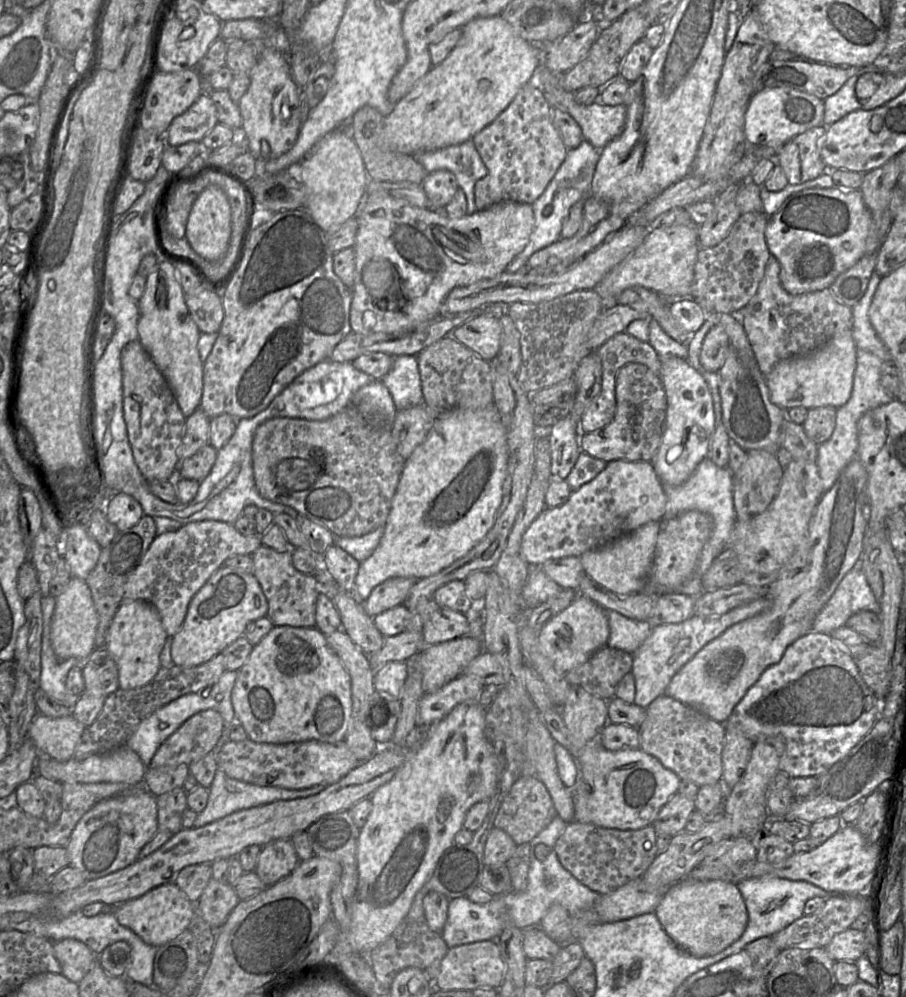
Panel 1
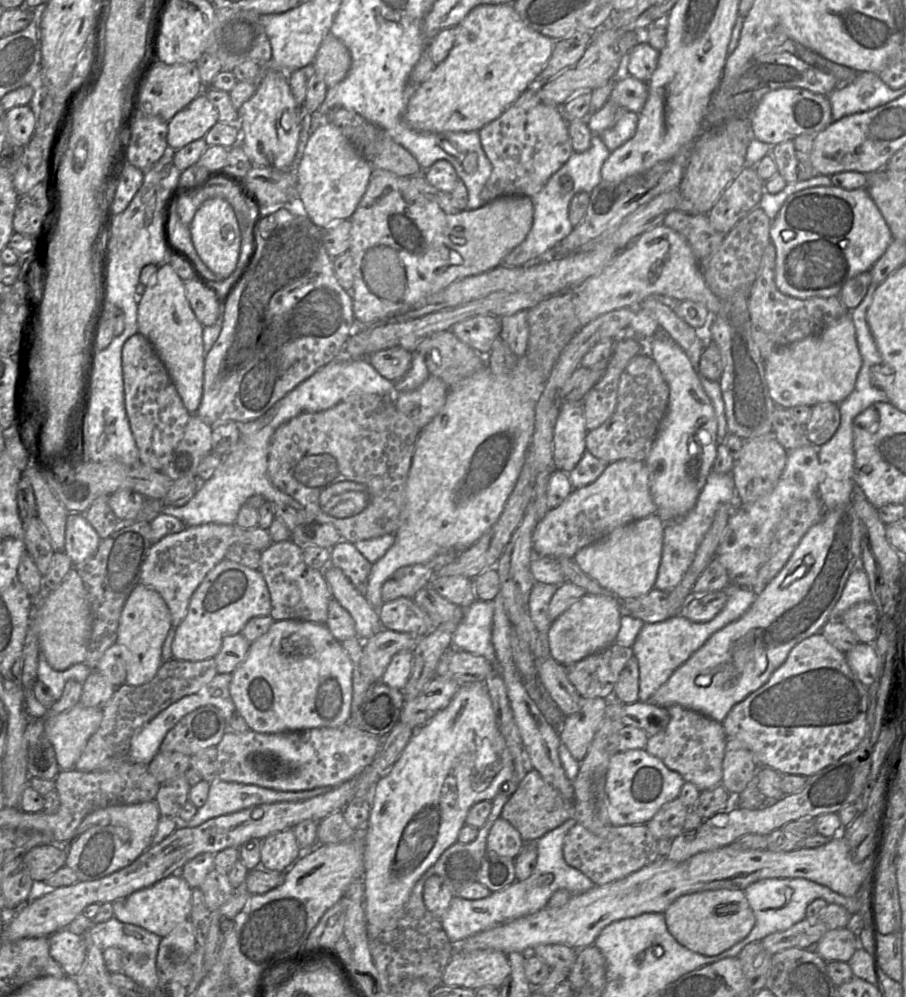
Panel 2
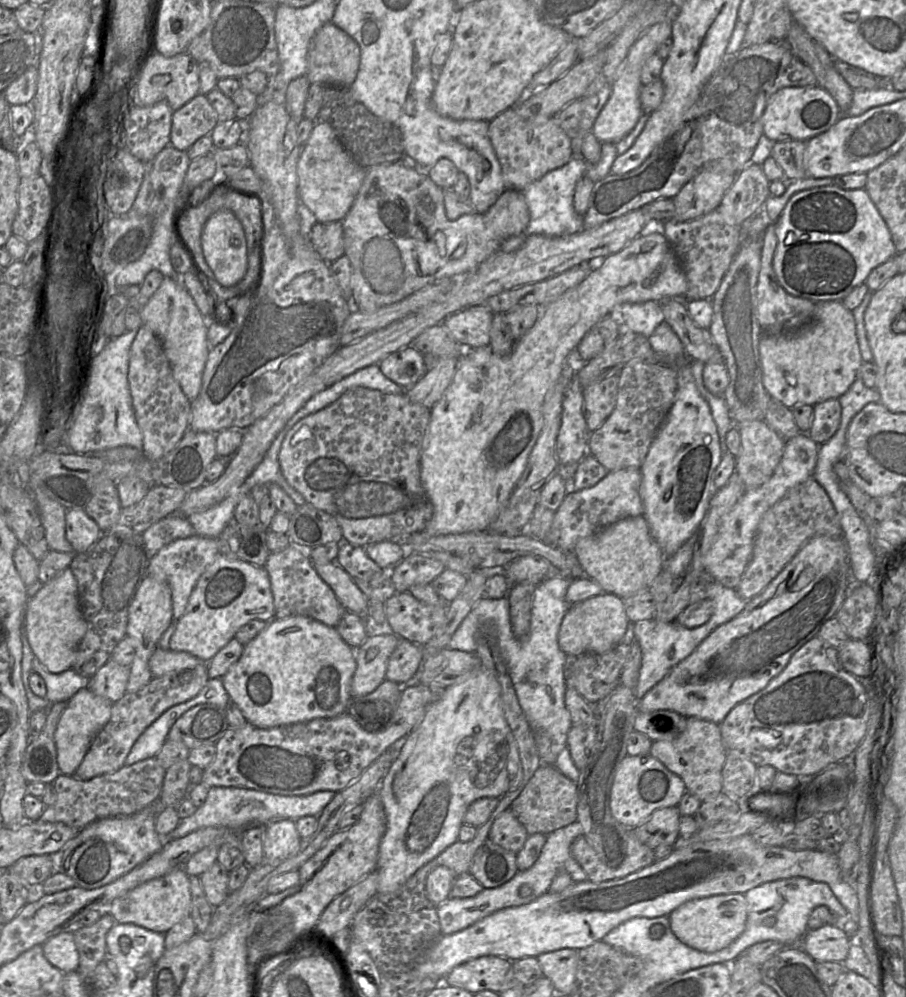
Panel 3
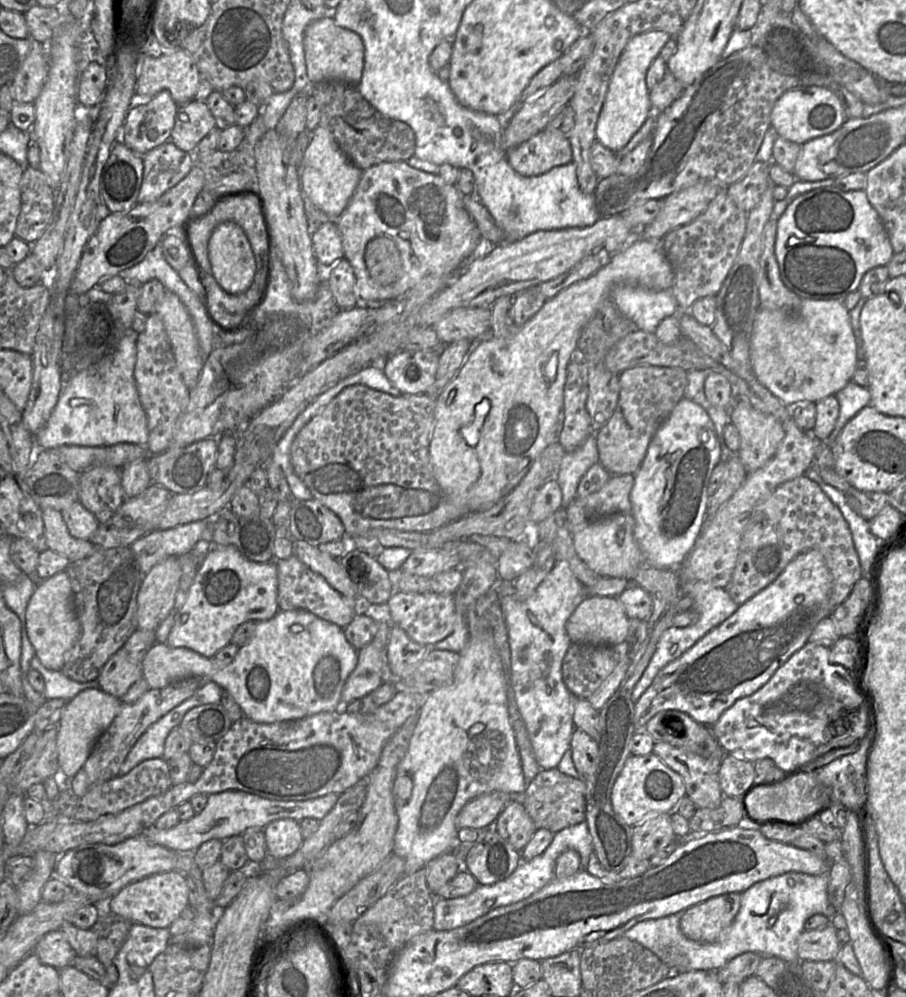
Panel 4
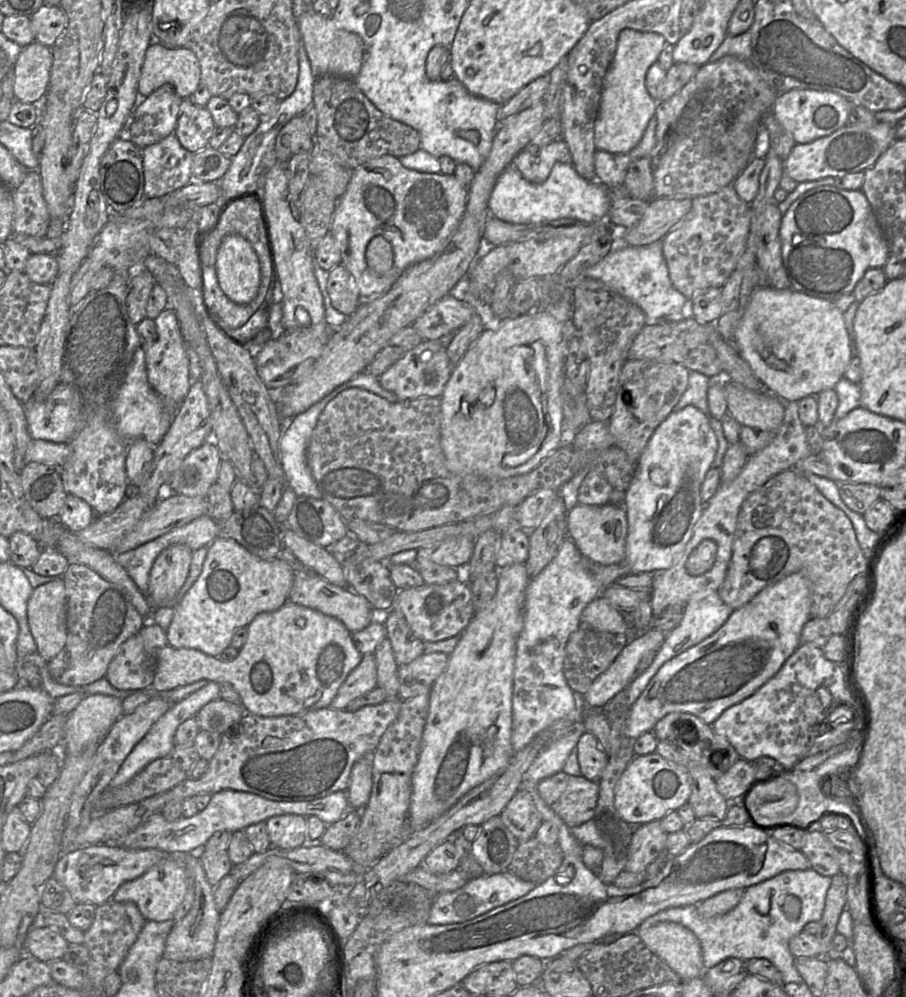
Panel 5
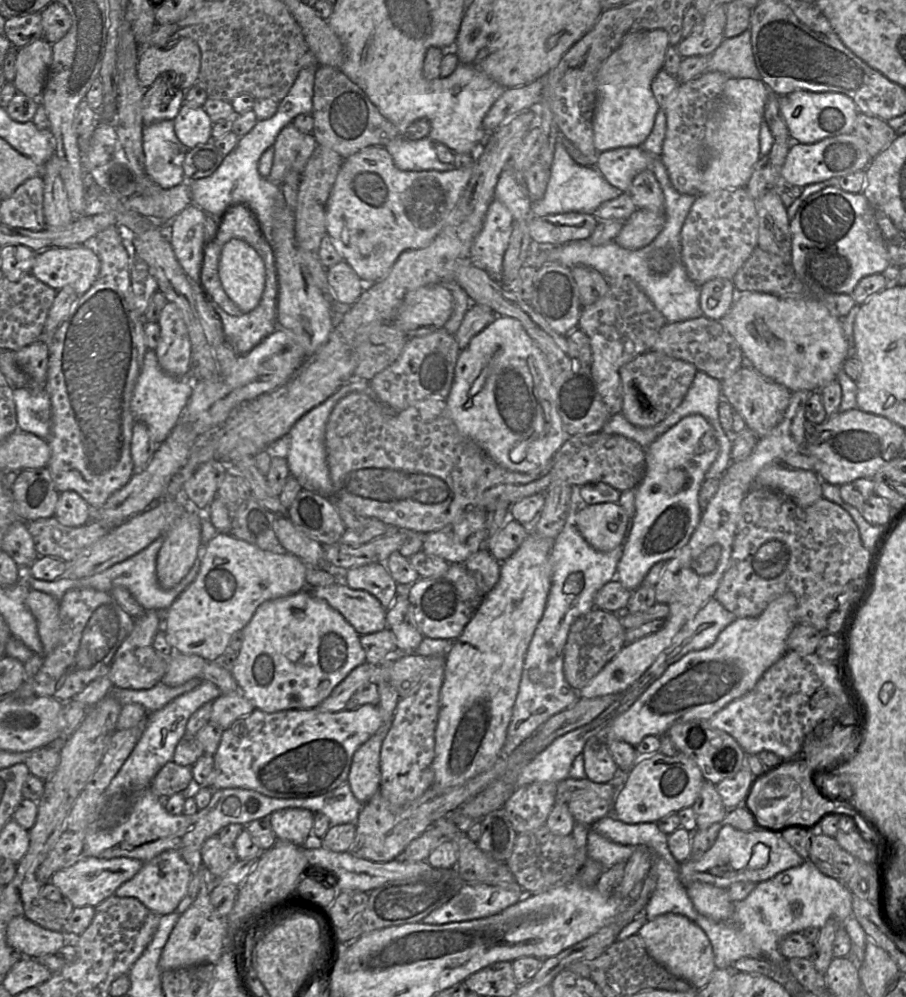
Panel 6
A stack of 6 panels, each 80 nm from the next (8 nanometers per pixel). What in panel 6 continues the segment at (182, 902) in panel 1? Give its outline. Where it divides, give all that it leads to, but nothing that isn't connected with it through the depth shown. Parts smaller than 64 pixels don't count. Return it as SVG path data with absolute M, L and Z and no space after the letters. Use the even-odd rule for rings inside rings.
M167 850L144 863L142 869L123 883L114 893L118 897L133 897L159 916L175 912L187 892L192 878L191 870L180 851Z

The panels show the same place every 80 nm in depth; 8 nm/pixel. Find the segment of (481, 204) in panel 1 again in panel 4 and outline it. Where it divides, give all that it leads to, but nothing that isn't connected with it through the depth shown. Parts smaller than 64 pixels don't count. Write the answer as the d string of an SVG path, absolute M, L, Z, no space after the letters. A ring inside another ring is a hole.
M544 129L507 151L506 159L517 173L533 177L572 162L572 149L567 136Z

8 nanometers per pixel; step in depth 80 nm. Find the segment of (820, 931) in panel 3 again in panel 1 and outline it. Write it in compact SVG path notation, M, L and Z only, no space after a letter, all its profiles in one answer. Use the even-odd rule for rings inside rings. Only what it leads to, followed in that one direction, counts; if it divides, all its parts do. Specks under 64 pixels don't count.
M848 928L836 934L825 949L835 961L855 962L865 954L864 931Z

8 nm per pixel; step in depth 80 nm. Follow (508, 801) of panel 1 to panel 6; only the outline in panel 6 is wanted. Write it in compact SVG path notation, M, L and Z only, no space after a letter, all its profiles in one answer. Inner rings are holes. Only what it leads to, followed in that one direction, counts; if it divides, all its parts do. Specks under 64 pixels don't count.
M567 778L557 785L556 802L564 802L575 821L575 823L592 825L601 818L613 815L613 803L616 796L616 788L610 783L595 783L588 778Z

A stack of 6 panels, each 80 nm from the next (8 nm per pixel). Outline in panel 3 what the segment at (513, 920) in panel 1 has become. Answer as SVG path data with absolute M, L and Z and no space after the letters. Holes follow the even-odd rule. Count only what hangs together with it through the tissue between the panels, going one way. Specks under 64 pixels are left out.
M578 821L554 830L546 835L546 841L536 862L527 870L517 871L506 883L496 888L483 888L473 897L449 898L437 906L442 935L459 932L484 917L504 908L528 904L547 893L552 880L559 872L567 872L572 882L586 881L587 874L572 857L570 848L573 841L583 834Z

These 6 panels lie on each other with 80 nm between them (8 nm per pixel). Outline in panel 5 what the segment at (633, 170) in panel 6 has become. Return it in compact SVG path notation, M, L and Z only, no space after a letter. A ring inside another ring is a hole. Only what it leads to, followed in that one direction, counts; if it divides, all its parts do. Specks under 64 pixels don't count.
M596 150L594 155L597 180L607 188L624 185L627 169L633 159L628 153L610 153Z

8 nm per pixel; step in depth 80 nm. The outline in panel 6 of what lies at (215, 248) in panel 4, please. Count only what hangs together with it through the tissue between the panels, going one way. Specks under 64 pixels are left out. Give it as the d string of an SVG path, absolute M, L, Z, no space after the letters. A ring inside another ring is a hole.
M232 239L221 252L219 278L223 289L243 312L254 310L265 289L265 265L246 242Z

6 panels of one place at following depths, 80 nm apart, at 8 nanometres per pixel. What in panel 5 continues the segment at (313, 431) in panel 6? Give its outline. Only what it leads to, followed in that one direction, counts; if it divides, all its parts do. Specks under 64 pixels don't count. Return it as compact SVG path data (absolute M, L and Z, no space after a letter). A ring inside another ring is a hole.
M340 385L330 394L326 395L320 401L309 407L306 411L293 417L289 423L285 425L285 428L281 434L279 449L282 466L285 473L286 485L292 488L297 496L308 496L316 499L322 499L322 493L312 476L311 469L307 462L307 448L320 414L326 405L341 391L343 391L343 389L341 389Z

